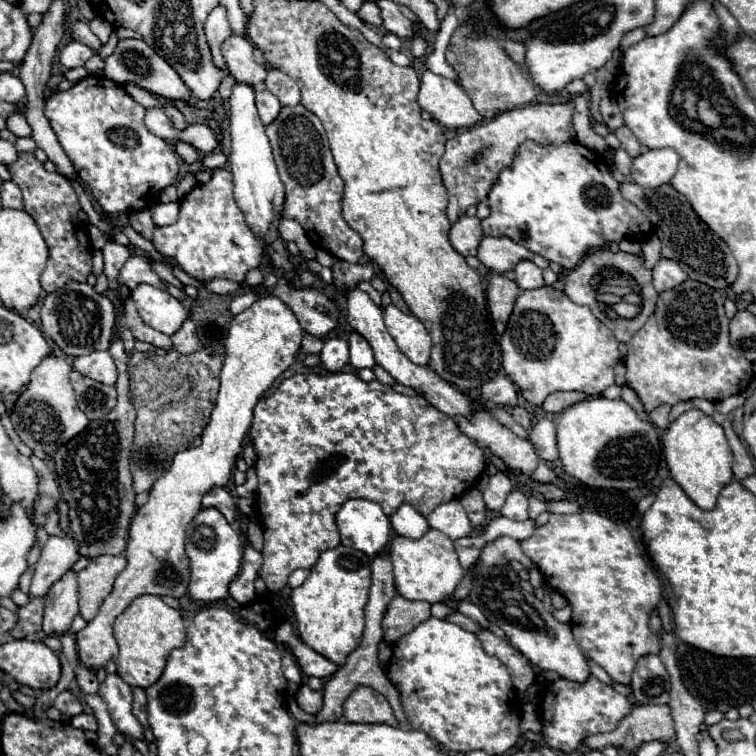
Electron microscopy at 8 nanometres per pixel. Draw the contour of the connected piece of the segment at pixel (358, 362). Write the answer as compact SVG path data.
M351 332L349 334L349 344L351 344L351 366L355 370L361 368L373 368L375 360L373 360L373 348L369 346L369 342L359 334L359 332Z

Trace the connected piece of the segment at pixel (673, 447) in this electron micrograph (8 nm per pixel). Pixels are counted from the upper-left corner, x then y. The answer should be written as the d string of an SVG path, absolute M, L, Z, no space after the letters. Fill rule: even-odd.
M693 408L683 412L663 434L665 460L673 480L685 490L685 494L703 510L715 508L717 496L725 484L733 480L733 454L727 444L723 428L701 410Z

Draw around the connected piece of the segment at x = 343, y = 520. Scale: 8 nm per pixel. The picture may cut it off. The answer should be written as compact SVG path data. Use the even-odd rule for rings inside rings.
M371 500L345 502L337 512L337 526L343 546L361 550L371 558L385 550L391 536L389 516Z

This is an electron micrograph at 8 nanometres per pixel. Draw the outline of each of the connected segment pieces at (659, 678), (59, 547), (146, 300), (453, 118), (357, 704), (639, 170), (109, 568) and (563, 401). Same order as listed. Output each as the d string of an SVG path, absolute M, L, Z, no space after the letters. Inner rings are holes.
M649 654L637 660L637 666L631 676L631 690L641 704L669 702L669 674L659 656Z
M51 536L43 548L41 556L33 570L33 580L29 594L31 596L45 596L49 588L63 578L63 574L77 562L77 544L71 536L55 538Z
M139 284L135 290L131 290L131 296L143 322L167 336L175 334L187 320L187 310L183 304L161 288Z
M429 70L421 76L417 104L445 128L471 128L483 120L459 84Z
M357 686L347 696L347 700L343 702L343 716L347 718L347 722L379 722L399 726L387 698L369 686Z
M673 148L647 150L633 160L631 180L645 188L663 186L675 176L677 164L679 164L679 154Z
M97 556L77 574L79 580L79 614L85 622L95 618L99 604L109 596L115 576L123 572L125 556Z
M553 392L551 396L545 398L545 402L541 404L541 408L545 412L551 412L551 414L557 414L561 410L565 410L567 406L571 404L577 404L581 400L585 400L587 394L581 394L581 392Z

